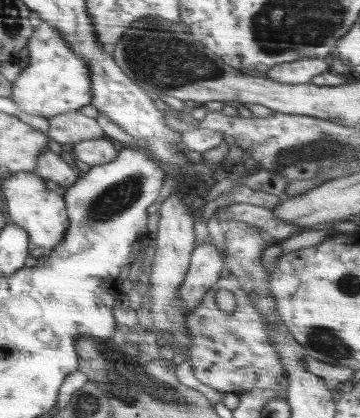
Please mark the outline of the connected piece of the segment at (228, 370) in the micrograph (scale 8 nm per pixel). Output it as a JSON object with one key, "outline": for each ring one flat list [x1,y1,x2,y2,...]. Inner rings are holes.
{"outline":[[234,276,220,279,214,283,204,298,187,317,189,337,192,348,190,361,194,376,198,381,223,392,241,392,250,389,288,389,288,375,282,367,282,359,276,354,269,341,268,322,266,322,251,305,244,291,240,290],[226,289,234,294,236,308,226,313,218,308,215,301,216,292]]}

